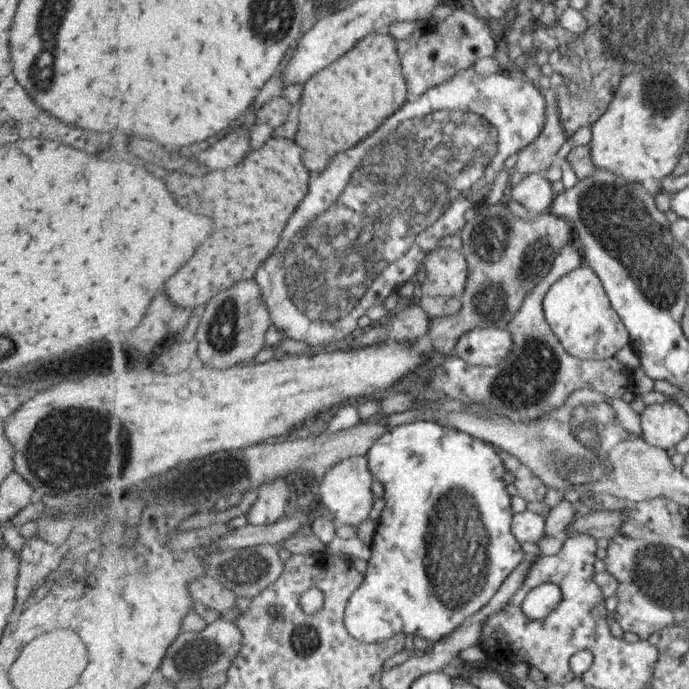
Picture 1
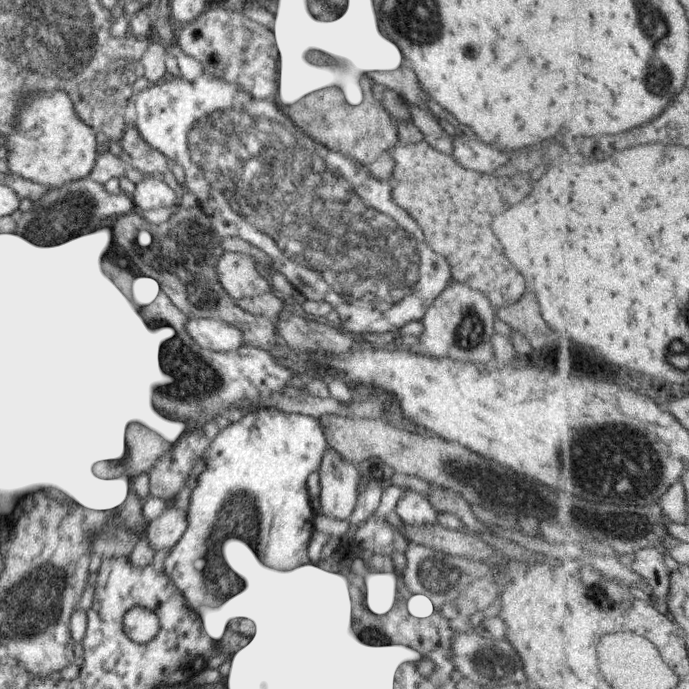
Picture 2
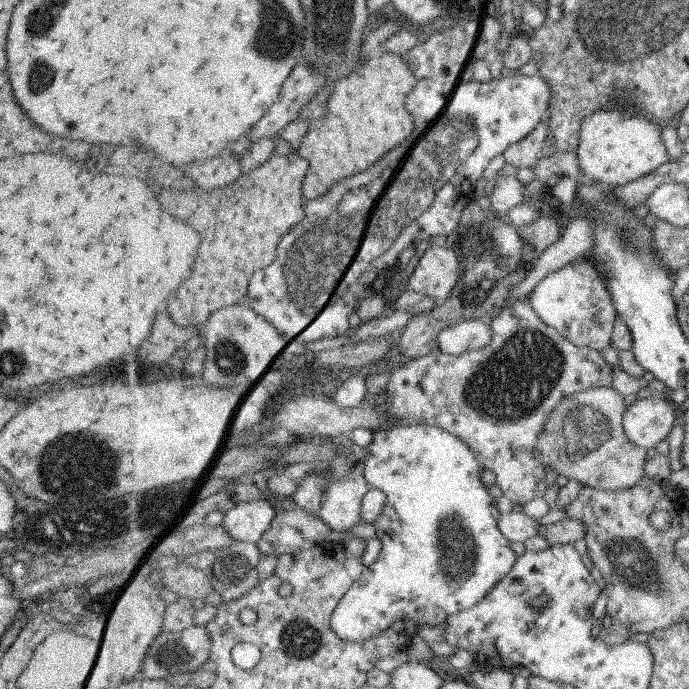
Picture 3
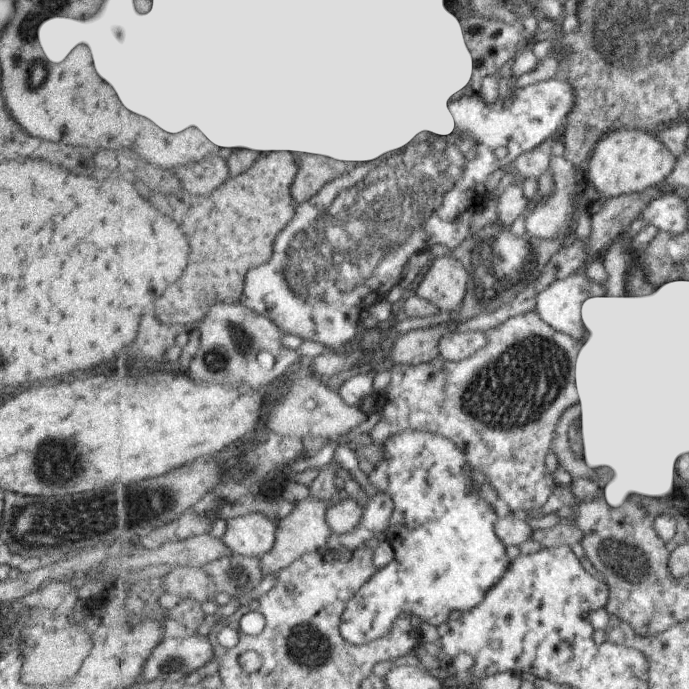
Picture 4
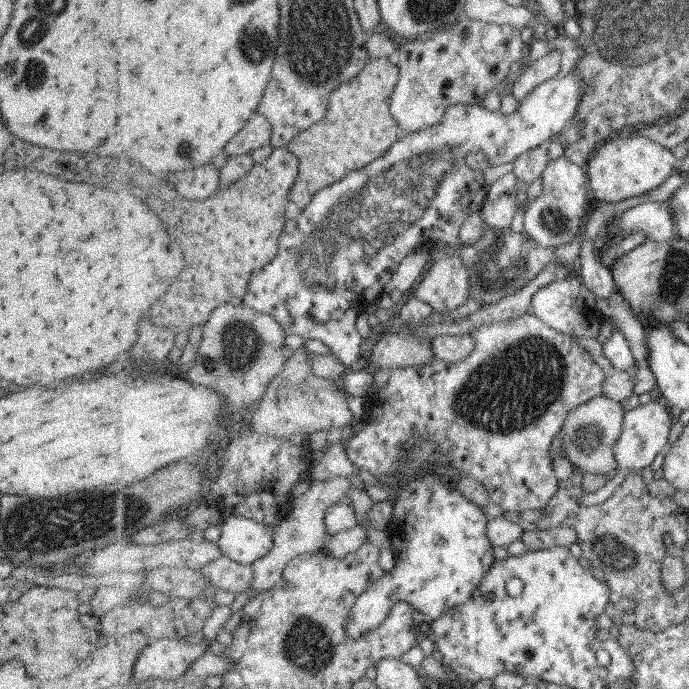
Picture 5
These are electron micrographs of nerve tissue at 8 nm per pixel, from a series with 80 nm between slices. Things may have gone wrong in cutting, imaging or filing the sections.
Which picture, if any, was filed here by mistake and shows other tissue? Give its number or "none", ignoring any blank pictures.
none

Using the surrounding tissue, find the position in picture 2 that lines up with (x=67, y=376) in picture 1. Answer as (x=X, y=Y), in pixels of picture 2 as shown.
(x=614, y=383)

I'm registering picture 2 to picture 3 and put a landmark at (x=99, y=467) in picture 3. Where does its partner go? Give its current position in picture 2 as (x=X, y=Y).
(x=601, y=465)

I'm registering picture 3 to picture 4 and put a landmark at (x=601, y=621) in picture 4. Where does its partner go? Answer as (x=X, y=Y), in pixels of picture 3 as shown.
(x=596, y=618)

